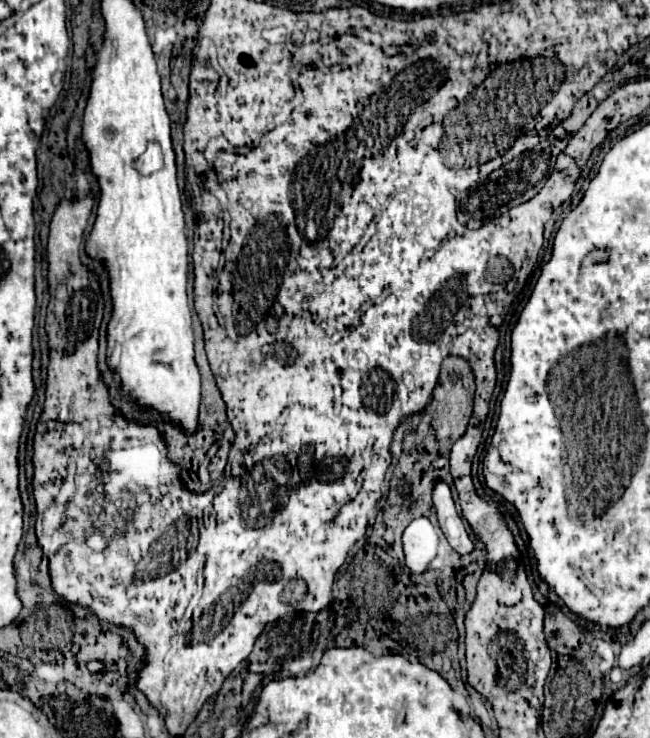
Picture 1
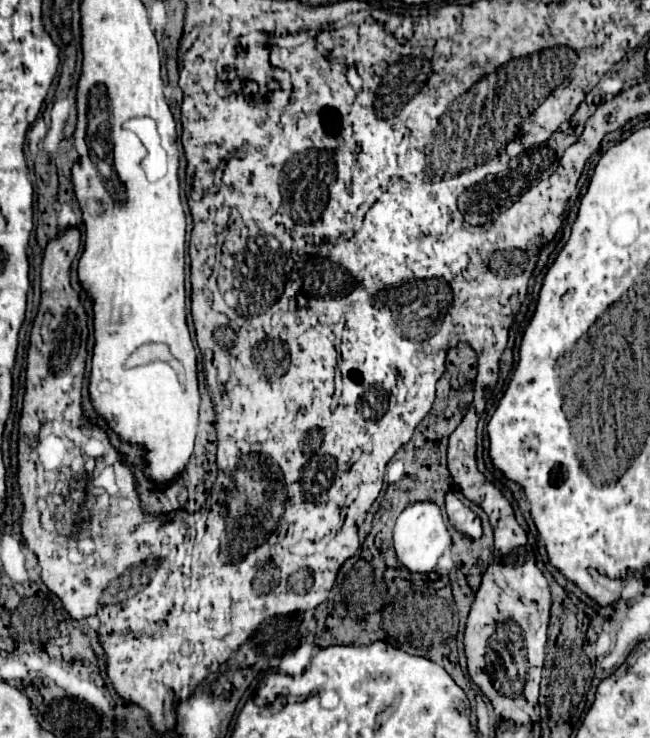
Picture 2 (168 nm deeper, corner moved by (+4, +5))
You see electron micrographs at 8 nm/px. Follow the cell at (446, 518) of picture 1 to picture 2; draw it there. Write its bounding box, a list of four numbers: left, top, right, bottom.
[445,492,481,540]

